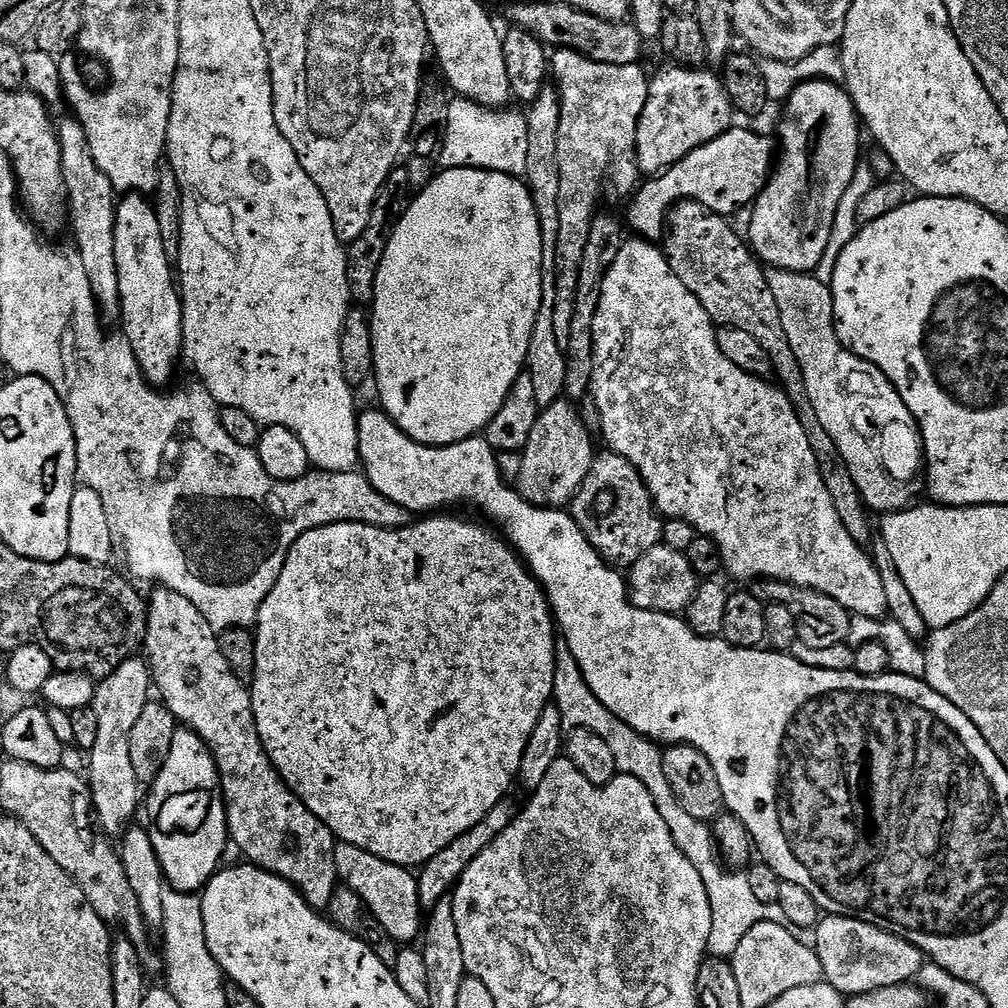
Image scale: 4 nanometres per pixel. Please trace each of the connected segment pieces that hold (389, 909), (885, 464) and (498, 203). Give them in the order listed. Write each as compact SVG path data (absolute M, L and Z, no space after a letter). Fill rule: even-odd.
M337 843L336 874L343 887L354 890L358 898L372 911L374 918L384 928L385 937L389 941L397 940L400 946L408 946L412 939L422 932L422 909L418 898L418 882L416 876L401 864L391 864L366 850L358 850L358 846Z
M775 266L765 271L764 277L770 286L770 294L774 294L774 302L778 302L778 314L782 314L782 330L786 330L790 350L794 350L796 368L804 375L804 392L812 403L812 412L820 423L821 433L834 438L834 446L838 446L838 454L846 462L850 478L854 478L854 486L858 486L860 496L873 513L903 512L915 501L912 499L916 491L919 488L921 491L922 469L926 464L920 430L906 402L902 402L898 390L886 378L886 374L878 370L878 366L855 356L849 348L842 346L836 333L834 302L829 285L818 282L814 274L787 272Z
M450 168L443 174L445 176L437 175L427 186L419 189L417 196L420 197L405 207L396 229L389 235L386 254L382 254L382 266L378 266L374 298L370 305L372 367L376 376L376 392L380 395L379 407L410 439L429 446L456 446L464 442L460 440L479 437L494 414L502 410L502 402L506 402L514 382L528 363L530 338L542 306L544 281L544 243L538 210L532 200L532 188L523 179L481 168Z

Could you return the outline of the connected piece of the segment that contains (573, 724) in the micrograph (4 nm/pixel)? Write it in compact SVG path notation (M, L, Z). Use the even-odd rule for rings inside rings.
M560 642L556 645L556 677L554 678L554 706L562 714L565 729L585 728L594 730L598 738L606 738L610 750L614 750L614 762L617 773L638 778L646 790L650 790L650 798L654 798L654 806L658 806L658 814L662 814L666 826L670 826L670 834L674 834L674 842L678 842L678 850L690 858L694 870L706 882L706 894L712 907L712 925L708 939L708 952L711 955L731 958L738 950L738 942L750 934L754 926L763 920L784 920L779 903L763 905L753 895L746 875L740 870L726 870L722 857L716 846L713 829L703 820L690 818L686 810L678 802L674 790L670 786L670 778L664 769L664 752L646 736L639 736L626 722L622 722L590 690L574 654L570 654L568 645Z

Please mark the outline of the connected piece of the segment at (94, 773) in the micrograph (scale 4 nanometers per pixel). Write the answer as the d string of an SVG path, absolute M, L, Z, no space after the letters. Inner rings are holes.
M133 658L124 660L114 668L108 676L103 677L96 684L96 696L93 698L90 707L94 714L98 714L98 742L90 749L92 756L88 760L89 772L86 772L86 780L92 789L92 806L94 809L95 819L99 827L104 827L103 835L119 837L128 831L132 820L136 816L136 807L142 804L142 785L134 774L134 766L130 766L130 730L134 730L134 722L142 715L142 710L150 703L150 696L154 688L154 681L149 665L143 659Z

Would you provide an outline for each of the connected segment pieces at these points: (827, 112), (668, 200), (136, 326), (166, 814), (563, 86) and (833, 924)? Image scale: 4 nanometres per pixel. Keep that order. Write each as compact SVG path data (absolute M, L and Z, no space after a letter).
M808 80L805 84L797 84L787 93L787 104L788 108L783 109L782 115L792 128L820 128L820 152L816 152L816 192L812 192L812 200L816 200L820 216L828 220L828 216L834 216L838 210L838 202L842 202L842 194L846 194L846 186L850 186L850 178L854 178L856 167L862 162L862 124L856 106L844 88L830 80Z
M733 126L698 150L686 154L659 176L645 179L635 189L636 197L628 208L628 224L642 240L660 242L666 236L666 221L674 205L682 200L696 200L711 212L725 218L739 208L747 209L768 185L774 167L774 144L748 128Z
M128 194L117 203L114 222L114 262L118 262L118 290L120 291L120 315L124 320L122 334L130 342L136 360L144 371L144 377L153 386L164 386L176 368L184 347L182 330L182 306L177 281L174 279L173 261L166 258L162 247L162 234L158 231L158 218L153 201L144 194Z
M183 726L177 727L174 746L170 746L170 755L166 757L166 766L162 766L158 778L152 781L150 791L152 793L149 796L147 793L146 796L148 820L152 823L150 835L154 850L158 854L160 868L164 872L164 879L177 892L199 893L221 867L220 859L223 858L224 851L230 848L230 837L224 789L220 786L220 771L212 751L197 732Z
M560 50L557 51L557 56L554 55L550 60L550 72L554 77L556 75L556 81L554 81L555 87L558 89L560 94L560 121L558 122L558 154L556 155L556 175L560 177L560 184L556 187L556 201L558 202L558 246L556 247L556 289L554 290L554 334L558 334L558 342L560 344L566 345L568 343L568 339L570 338L570 324L573 321L574 315L574 306L575 306L575 294L578 293L578 278L579 278L579 267L582 266L582 254L585 253L586 240L590 235L590 230L594 226L594 221L592 220L596 216L596 207L600 204L600 195L604 192L604 187L608 184L608 179L612 179L614 183L617 184L618 187L624 188L627 184L635 185L637 183L636 176L638 177L638 165L636 163L636 135L638 134L638 122L642 118L642 110L646 106L646 102L650 98L650 83L648 84L648 76L643 72L643 67L640 64L627 64L626 66L614 66L613 64L600 64L596 60L590 60L587 56L574 52L571 50Z
M852 914L825 915L814 929L814 947L822 962L824 980L845 994L878 990L879 987L915 981L926 965L925 953L903 935L879 928Z

